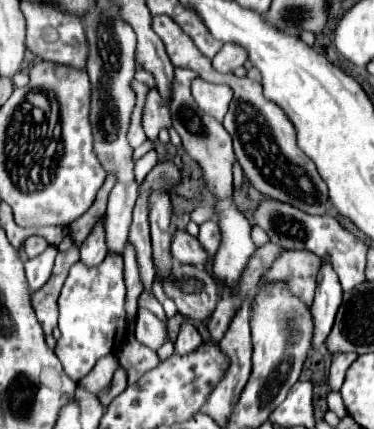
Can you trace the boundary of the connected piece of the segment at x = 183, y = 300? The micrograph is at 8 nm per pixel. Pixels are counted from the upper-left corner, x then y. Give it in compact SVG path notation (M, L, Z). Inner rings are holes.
M175 266L163 284L165 294L177 304L179 314L189 320L205 320L219 302L219 286L215 278L197 266Z

